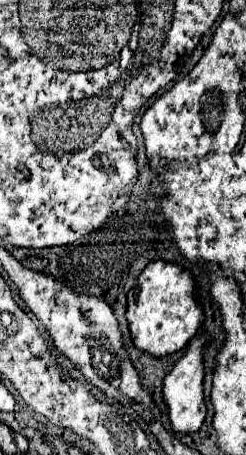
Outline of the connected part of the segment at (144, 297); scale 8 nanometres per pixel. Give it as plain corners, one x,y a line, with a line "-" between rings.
151,262
137,278
135,288
127,296
127,322
133,334
133,344
137,350
163,358
167,354
179,352
197,334
203,324
203,312
195,300
195,282
189,272
183,272
177,264

